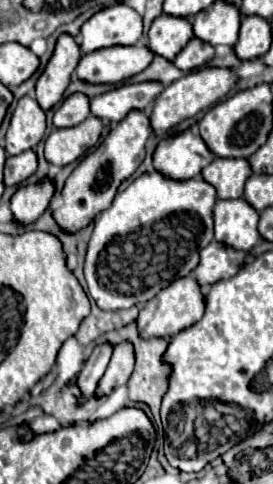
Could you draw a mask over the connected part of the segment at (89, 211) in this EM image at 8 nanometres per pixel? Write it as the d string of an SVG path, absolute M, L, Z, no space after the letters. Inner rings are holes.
M132 110L132 114L128 114L104 138L104 142L74 168L74 172L68 176L68 180L60 192L62 206L52 210L52 218L64 232L74 234L74 232L86 228L90 222L96 220L96 216L102 210L106 210L112 204L118 186L126 178L130 178L136 172L136 168L142 164L144 154L146 154L144 144L150 134L152 134L152 128L148 126L148 118L140 110Z

